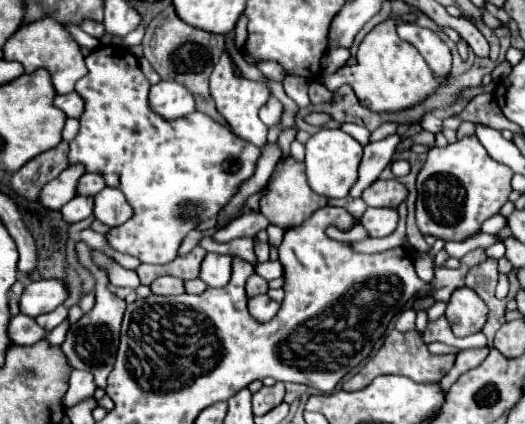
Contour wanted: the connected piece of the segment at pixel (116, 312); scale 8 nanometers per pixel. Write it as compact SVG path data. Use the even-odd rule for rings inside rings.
M109 284L103 290L97 290L97 286L95 286L95 292L97 292L95 306L89 312L85 312L79 322L69 326L67 338L65 338L61 348L63 348L71 366L75 366L77 370L89 370L95 376L95 384L99 388L105 388L105 380L107 380L107 376L115 364L125 302L109 290Z

